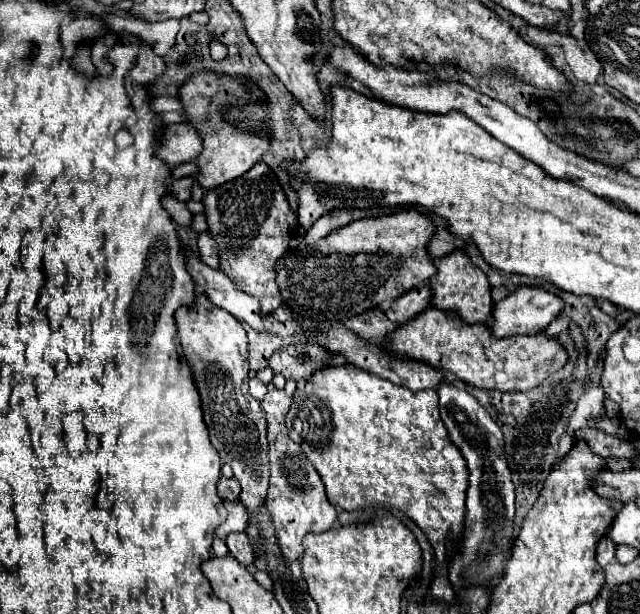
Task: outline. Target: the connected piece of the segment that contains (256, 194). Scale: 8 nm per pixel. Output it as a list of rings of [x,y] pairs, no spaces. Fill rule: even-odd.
[[[259,162],[243,176],[225,182],[203,194],[203,206],[211,238],[219,248],[219,270],[225,272],[241,292],[255,296],[267,316],[281,304],[275,282],[275,262],[287,252],[289,240],[297,230],[297,216],[291,212],[285,194],[267,168]]]

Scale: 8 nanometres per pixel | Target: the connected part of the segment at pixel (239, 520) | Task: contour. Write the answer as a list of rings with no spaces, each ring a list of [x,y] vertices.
[[[227,502],[227,510],[229,510],[229,516],[227,520],[217,528],[217,538],[225,538],[227,534],[231,532],[237,532],[237,530],[245,530],[245,524],[247,524],[247,508],[241,504],[241,502]]]

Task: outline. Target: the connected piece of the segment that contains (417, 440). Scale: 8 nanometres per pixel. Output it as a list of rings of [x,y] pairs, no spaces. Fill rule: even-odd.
[[[353,364],[333,366],[331,370],[315,372],[311,380],[297,386],[287,414],[287,428],[289,438],[303,448],[319,472],[327,498],[335,508],[347,512],[379,506],[397,508],[425,532],[435,550],[435,558],[441,562],[449,560],[449,550],[455,548],[465,522],[467,462],[447,436],[447,428],[439,416],[439,394],[435,390],[411,392],[363,372]]]

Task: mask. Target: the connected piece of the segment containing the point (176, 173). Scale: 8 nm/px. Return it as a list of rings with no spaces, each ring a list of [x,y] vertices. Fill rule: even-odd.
[[[187,162],[187,164],[181,164],[181,166],[175,166],[171,168],[171,176],[173,178],[183,178],[183,176],[191,176],[197,172],[197,166],[195,162]]]

